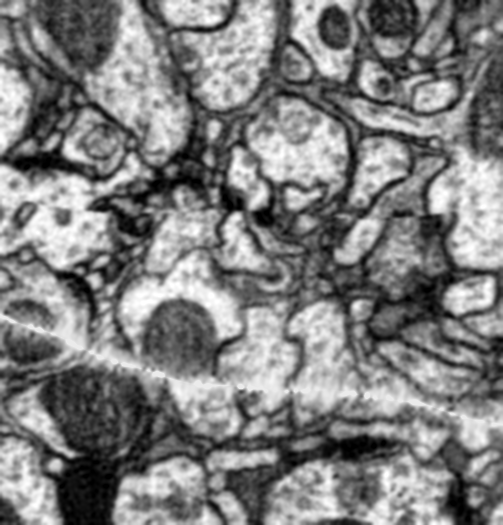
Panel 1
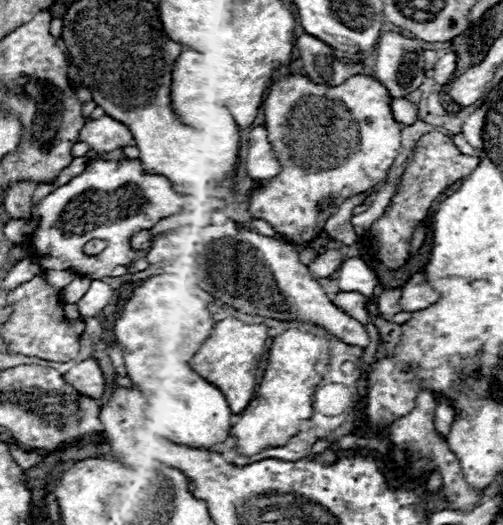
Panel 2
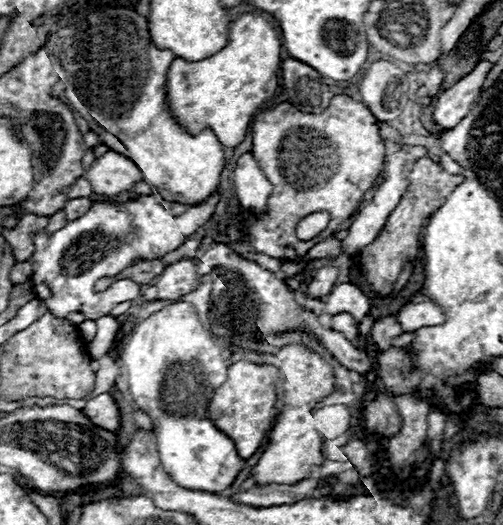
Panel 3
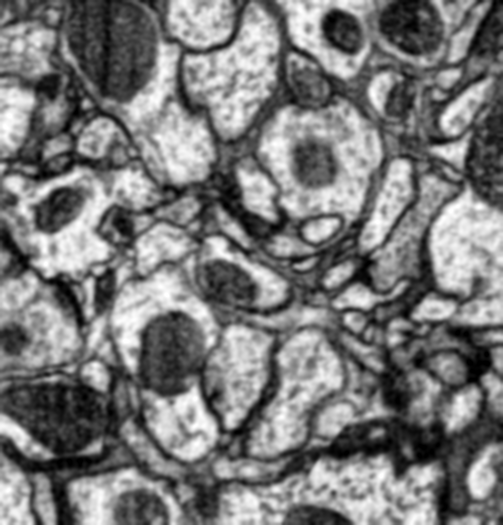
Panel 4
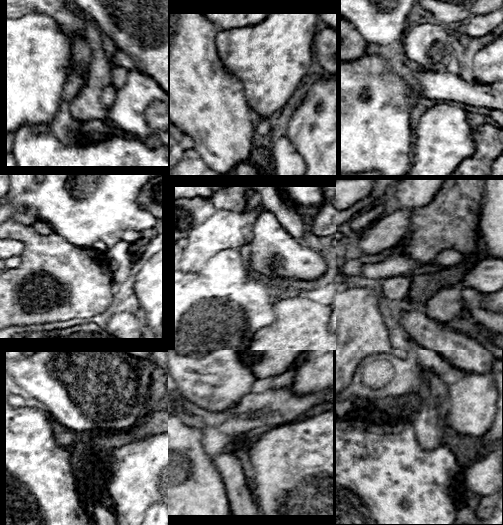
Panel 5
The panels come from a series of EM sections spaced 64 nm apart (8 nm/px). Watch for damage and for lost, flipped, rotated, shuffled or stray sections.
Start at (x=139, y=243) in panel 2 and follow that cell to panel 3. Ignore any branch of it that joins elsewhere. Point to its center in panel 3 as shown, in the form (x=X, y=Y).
(x=142, y=272)

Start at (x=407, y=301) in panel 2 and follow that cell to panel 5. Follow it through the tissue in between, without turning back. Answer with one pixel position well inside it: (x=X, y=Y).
(x=489, y=275)

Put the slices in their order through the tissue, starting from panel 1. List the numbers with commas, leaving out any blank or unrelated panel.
1, 5, 4, 3, 2

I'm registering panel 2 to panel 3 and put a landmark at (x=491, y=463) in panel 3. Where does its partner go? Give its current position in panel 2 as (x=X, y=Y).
(x=496, y=444)

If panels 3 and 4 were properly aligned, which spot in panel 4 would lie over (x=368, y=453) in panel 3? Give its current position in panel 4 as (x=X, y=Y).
(x=383, y=432)

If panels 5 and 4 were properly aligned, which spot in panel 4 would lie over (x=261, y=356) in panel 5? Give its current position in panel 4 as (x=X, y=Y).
(x=225, y=404)

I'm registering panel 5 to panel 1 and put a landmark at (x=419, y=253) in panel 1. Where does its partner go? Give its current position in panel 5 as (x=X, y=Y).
(x=458, y=235)

